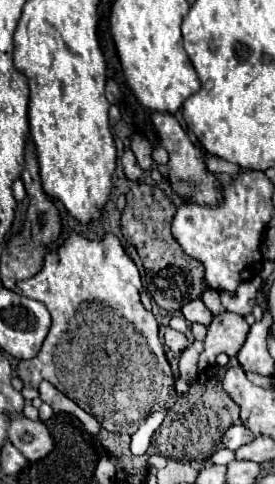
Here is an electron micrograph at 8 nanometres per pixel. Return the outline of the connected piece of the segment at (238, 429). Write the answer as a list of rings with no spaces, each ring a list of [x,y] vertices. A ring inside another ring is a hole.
[[[233,424],[225,434],[223,434],[223,446],[225,448],[231,448],[231,450],[237,450],[239,446],[243,444],[249,444],[251,440],[255,440],[257,436],[243,424]]]

